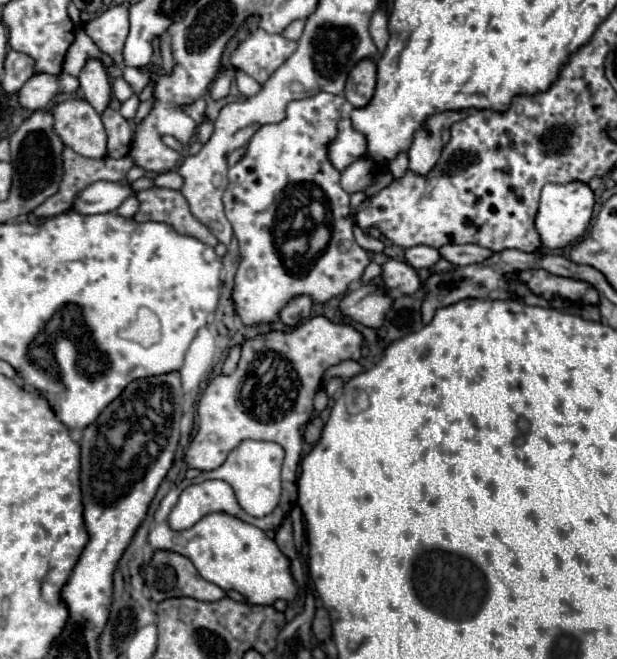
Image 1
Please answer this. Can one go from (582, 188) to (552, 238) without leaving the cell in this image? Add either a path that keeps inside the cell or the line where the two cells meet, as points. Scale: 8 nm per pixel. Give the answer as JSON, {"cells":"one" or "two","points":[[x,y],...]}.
{"cells":"one","points":[[559,221]]}

